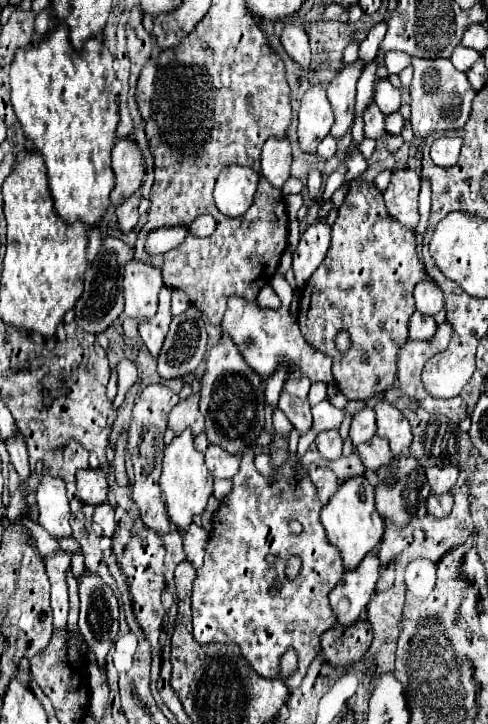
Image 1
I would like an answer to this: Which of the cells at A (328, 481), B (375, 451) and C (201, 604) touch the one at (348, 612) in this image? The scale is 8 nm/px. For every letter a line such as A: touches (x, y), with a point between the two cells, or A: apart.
A: apart
B: apart
C: touches (329, 601)

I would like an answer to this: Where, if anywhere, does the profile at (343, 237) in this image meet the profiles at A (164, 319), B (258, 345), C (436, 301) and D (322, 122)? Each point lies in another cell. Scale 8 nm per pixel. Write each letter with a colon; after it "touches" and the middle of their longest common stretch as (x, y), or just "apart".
A: apart
B: touches (307, 341)
C: touches (413, 295)
D: apart

